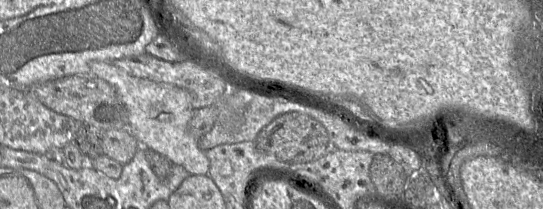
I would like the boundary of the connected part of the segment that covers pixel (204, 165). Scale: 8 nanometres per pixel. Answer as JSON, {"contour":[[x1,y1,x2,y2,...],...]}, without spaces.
{"contour":[[111,62,91,63,91,73,114,87,128,116,128,129,140,145,165,156,172,165,182,166,190,175,208,175,209,160,189,132,194,109,190,94,174,85,128,75]]}

